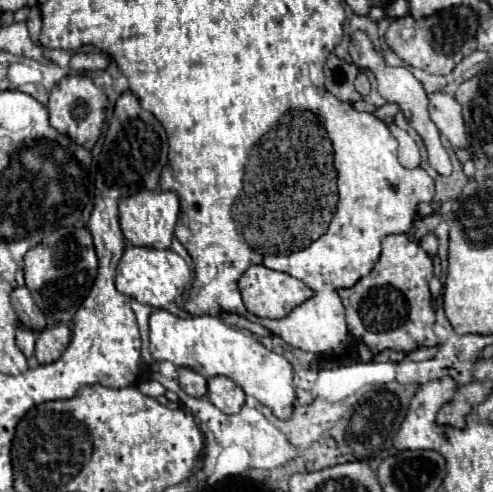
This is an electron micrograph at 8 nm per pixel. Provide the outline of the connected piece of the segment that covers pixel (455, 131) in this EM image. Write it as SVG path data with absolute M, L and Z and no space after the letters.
M432 93L430 115L440 133L446 135L454 149L470 149L470 141L466 137L466 127L462 121L462 107L452 95Z

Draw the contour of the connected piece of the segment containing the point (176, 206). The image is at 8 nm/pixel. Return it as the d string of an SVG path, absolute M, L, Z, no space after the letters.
M144 189L144 191L138 191L130 197L124 197L118 203L118 211L120 211L120 227L122 227L122 233L128 243L154 247L154 249L168 249L170 247L176 219L180 213L180 201L178 201L176 193Z

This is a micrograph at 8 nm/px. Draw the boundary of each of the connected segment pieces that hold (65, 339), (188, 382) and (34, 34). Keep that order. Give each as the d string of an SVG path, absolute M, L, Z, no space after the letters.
M54 325L50 329L44 329L38 333L36 339L36 359L40 365L54 363L70 343L70 327L66 325Z
M180 369L178 371L178 383L190 397L204 397L208 391L206 379L192 369Z
M32 7L32 9L30 9L30 15L28 15L26 25L28 25L28 31L30 31L30 39L32 39L34 43L38 43L38 35L40 35L40 29L42 29L42 19L40 19L38 7Z

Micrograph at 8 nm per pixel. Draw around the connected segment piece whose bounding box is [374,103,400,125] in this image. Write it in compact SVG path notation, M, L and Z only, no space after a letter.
M386 103L384 107L380 107L374 115L378 117L378 119L382 119L382 121L386 121L388 125L392 123L392 119L394 119L394 115L400 111L400 107L396 105L396 103Z

